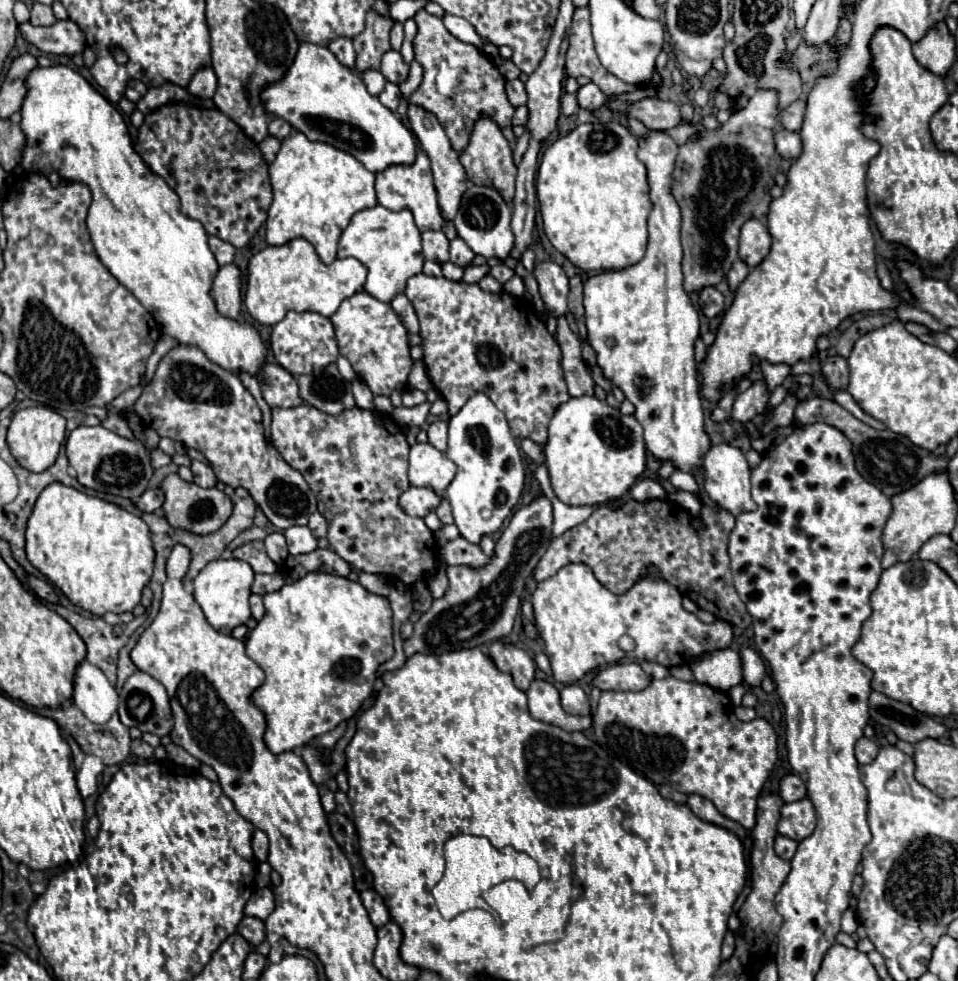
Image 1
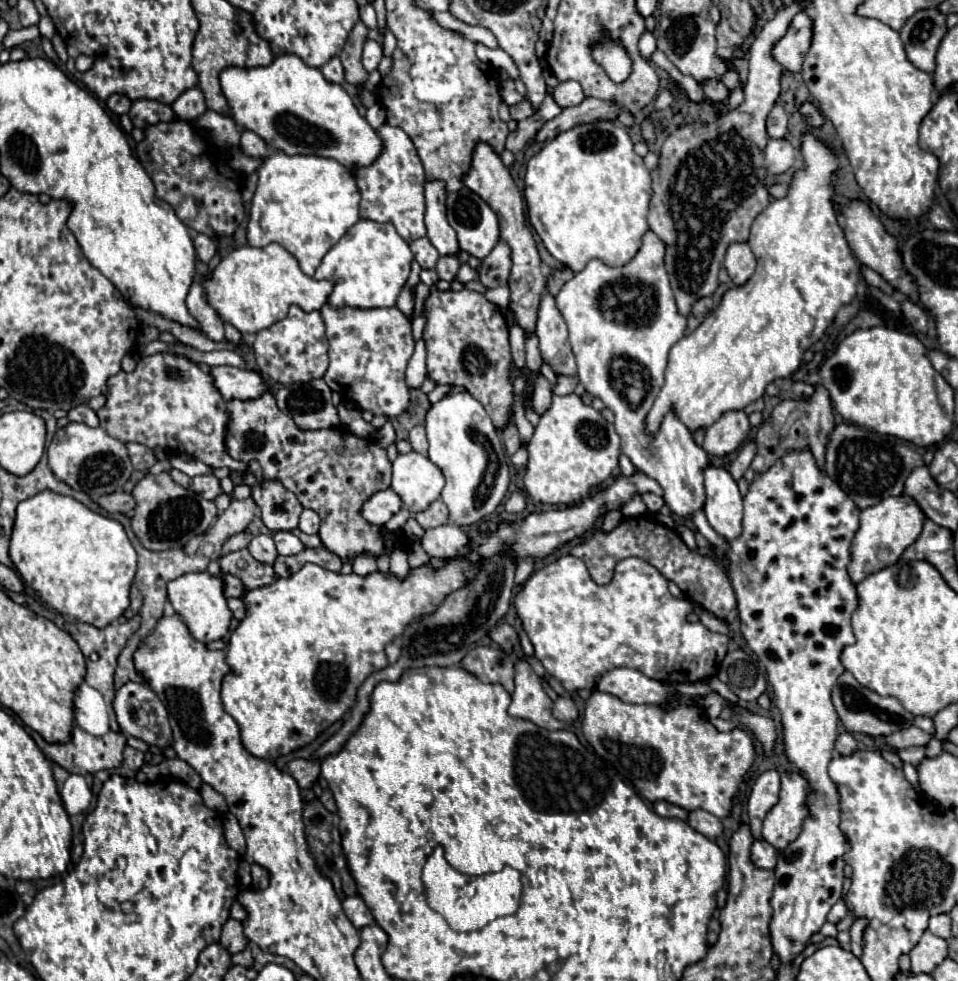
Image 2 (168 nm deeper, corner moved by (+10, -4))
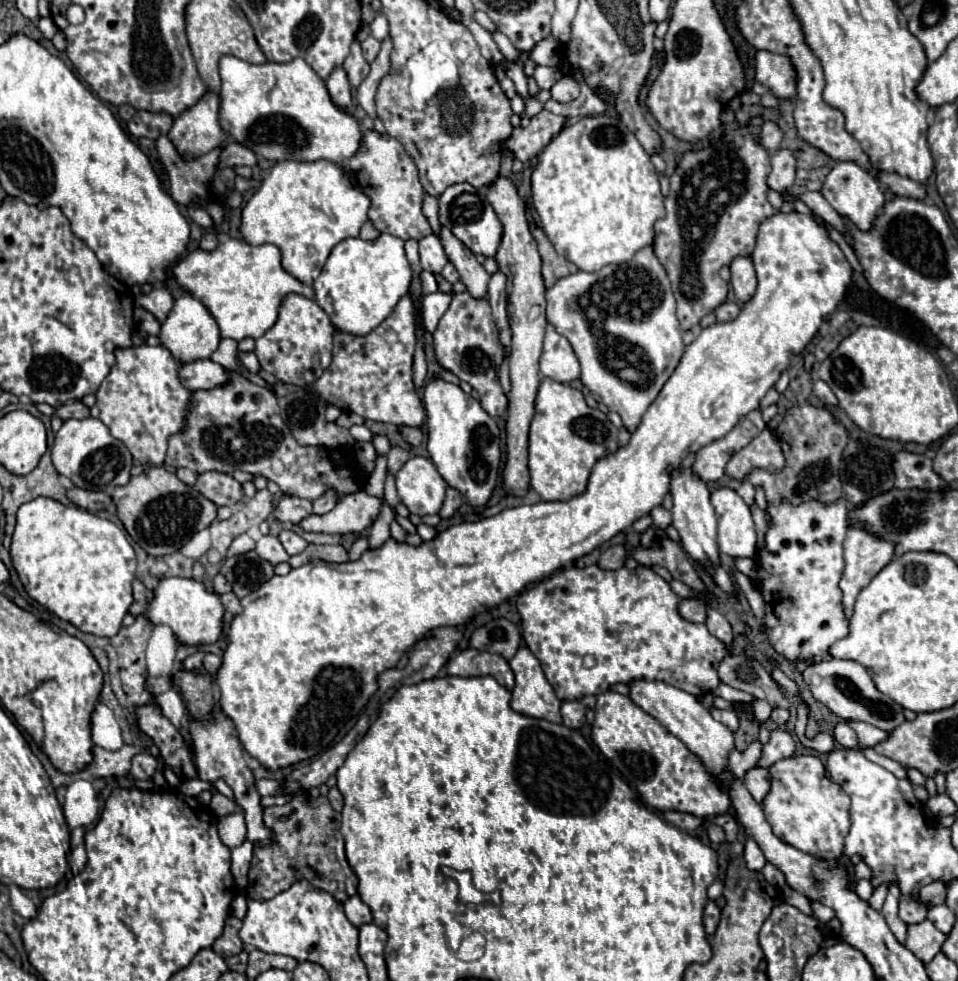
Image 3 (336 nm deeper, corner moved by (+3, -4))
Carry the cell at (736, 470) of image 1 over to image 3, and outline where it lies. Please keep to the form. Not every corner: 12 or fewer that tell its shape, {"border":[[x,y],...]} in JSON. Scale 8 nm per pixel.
{"border":[[732,488],[712,494],[718,546],[752,558],[756,532],[748,504]]}

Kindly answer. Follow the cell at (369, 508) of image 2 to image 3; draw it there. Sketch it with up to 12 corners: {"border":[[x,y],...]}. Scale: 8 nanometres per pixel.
{"border":[[362,492],[344,496],[324,516],[308,516],[308,532],[362,534],[384,500]]}

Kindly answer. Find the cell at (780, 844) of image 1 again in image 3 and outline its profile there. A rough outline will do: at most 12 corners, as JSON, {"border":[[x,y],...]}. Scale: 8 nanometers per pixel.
{"border":[[752,838],[744,846],[750,870],[762,870],[766,864],[762,848]]}

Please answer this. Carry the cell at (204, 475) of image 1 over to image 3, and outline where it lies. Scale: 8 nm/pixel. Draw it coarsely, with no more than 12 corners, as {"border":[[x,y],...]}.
{"border":[[204,472],[194,486],[216,506],[234,506],[240,482],[222,472]]}

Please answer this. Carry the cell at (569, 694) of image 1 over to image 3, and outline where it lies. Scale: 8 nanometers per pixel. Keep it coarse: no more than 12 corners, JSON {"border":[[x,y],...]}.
{"border":[[578,700],[562,702],[564,726],[580,728],[586,708]]}

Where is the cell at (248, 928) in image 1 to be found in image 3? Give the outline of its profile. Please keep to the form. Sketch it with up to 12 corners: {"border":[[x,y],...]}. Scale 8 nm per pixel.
{"border":[[230,916],[224,934],[214,942],[214,952],[224,958],[244,950],[238,932],[242,920]]}

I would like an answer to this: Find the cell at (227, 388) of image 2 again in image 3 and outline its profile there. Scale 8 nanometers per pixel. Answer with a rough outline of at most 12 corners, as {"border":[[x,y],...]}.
{"border":[[212,360],[180,368],[180,380],[192,390],[220,388],[230,372]]}

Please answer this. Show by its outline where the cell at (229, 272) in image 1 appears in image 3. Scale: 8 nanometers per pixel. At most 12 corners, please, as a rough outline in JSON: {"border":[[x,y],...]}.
{"border":[[194,296],[176,298],[160,340],[178,362],[210,358],[218,324]]}

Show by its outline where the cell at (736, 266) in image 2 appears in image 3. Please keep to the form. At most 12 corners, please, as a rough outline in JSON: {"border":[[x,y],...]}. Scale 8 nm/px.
{"border":[[750,256],[730,262],[732,288],[740,302],[754,296],[756,272]]}

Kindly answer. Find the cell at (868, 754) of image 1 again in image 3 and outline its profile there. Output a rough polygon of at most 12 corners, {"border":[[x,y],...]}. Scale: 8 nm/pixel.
{"border":[[840,722],[834,738],[844,748],[858,748],[856,732]]}

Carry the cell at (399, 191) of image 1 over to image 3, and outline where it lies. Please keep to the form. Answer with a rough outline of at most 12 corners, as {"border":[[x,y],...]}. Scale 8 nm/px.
{"border":[[364,130],[348,162],[368,220],[402,240],[432,234],[426,190],[400,140]]}

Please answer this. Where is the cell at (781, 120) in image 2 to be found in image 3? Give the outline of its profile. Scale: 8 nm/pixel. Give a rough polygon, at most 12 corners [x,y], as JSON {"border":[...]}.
{"border":[[766,120],[760,142],[768,152],[780,148],[782,128],[774,120]]}

